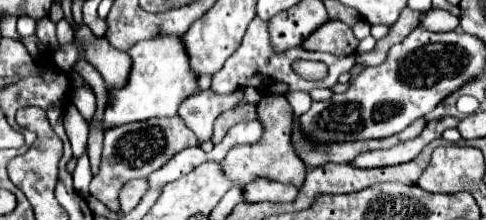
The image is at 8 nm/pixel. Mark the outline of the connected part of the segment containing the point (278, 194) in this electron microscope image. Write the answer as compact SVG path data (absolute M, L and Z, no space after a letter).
M253 179L251 183L243 185L243 201L245 203L291 203L295 201L299 189L291 183L271 181L271 179Z

